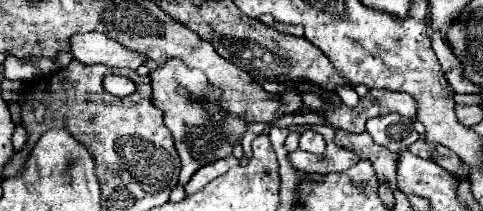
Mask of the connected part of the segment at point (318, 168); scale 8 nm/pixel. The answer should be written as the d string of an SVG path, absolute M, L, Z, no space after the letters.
M311 125L310 129L326 139L328 147L322 155L312 155L302 149L290 153L290 161L296 169L304 169L310 173L330 173L330 171L346 171L348 167L358 163L356 153L342 149L334 143L334 129L328 125Z

